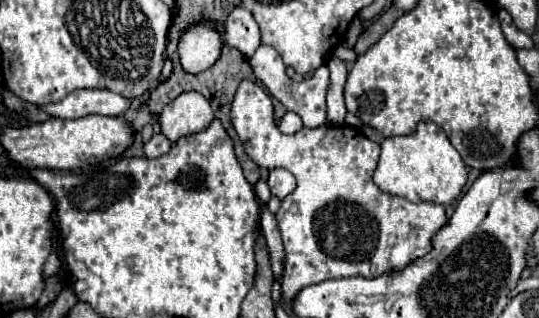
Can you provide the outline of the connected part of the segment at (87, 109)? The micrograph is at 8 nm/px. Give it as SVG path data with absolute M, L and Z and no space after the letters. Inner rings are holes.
M78 89L58 103L50 103L44 111L58 119L80 119L90 113L118 117L130 105L130 99L108 89Z

